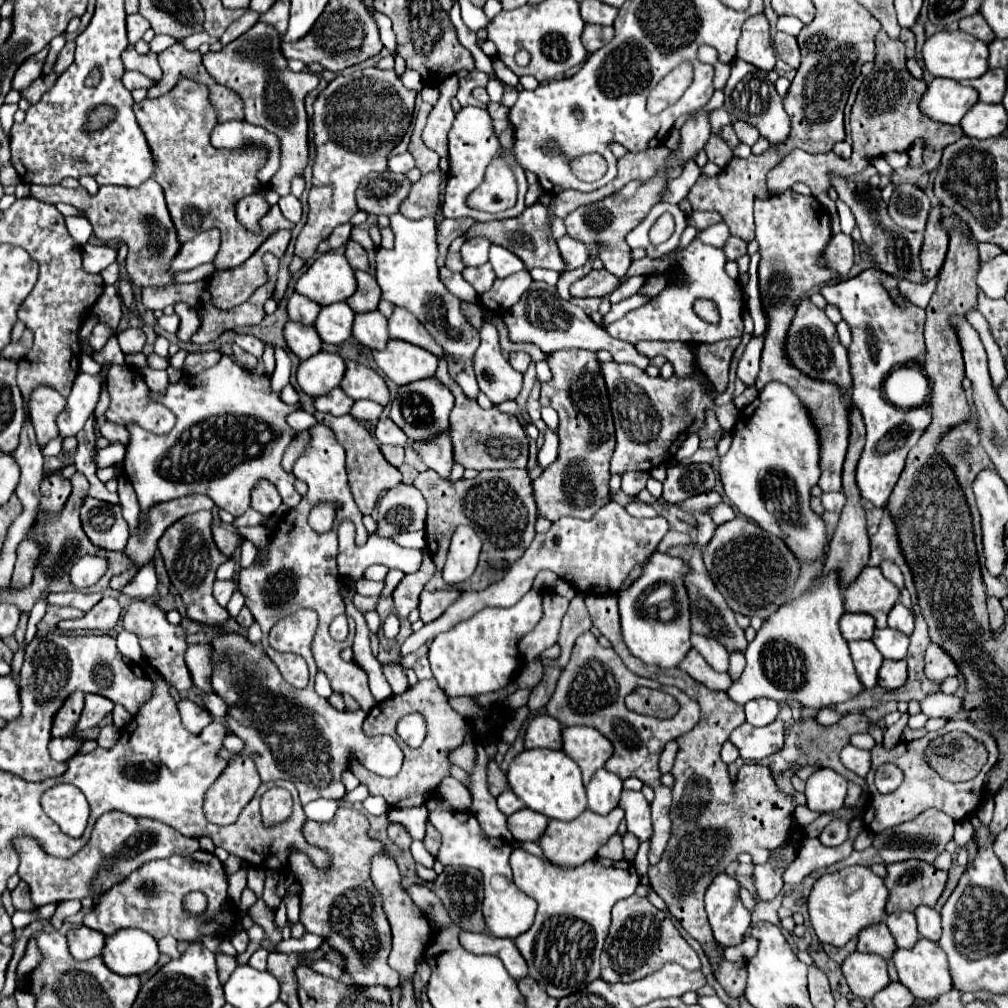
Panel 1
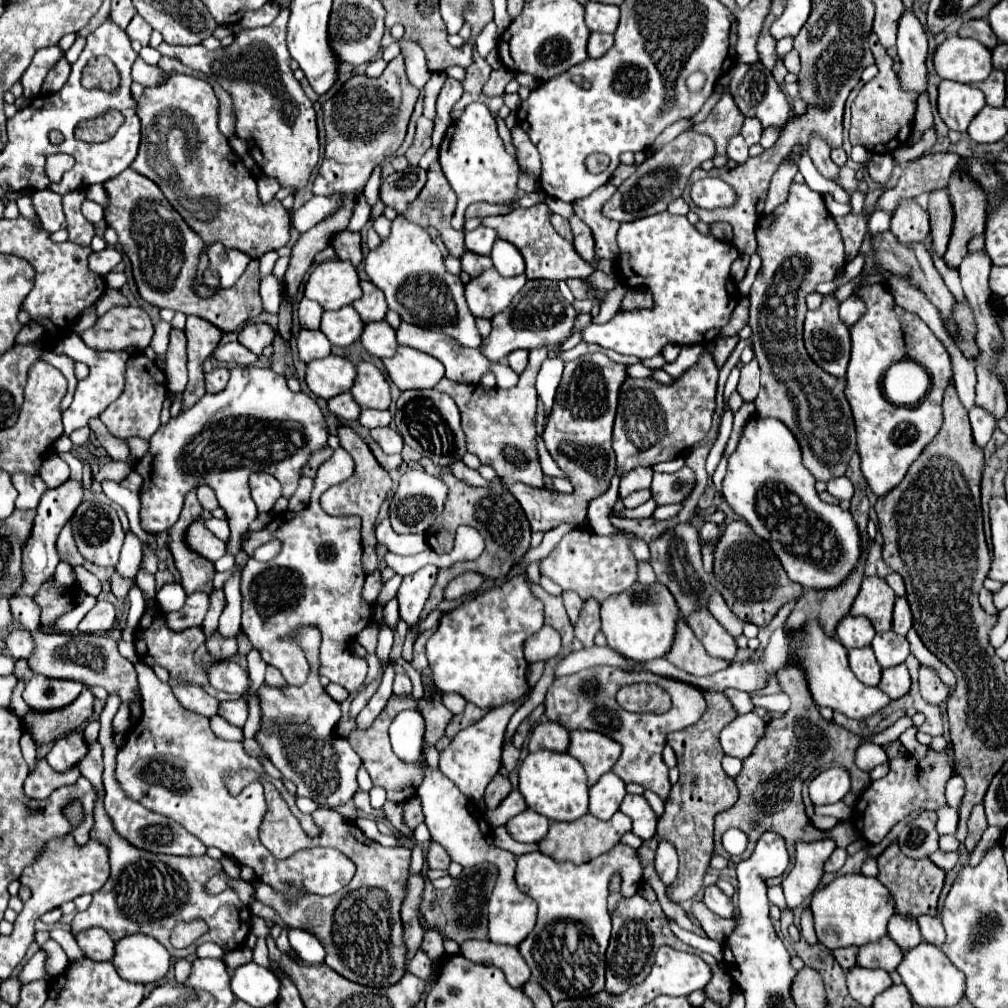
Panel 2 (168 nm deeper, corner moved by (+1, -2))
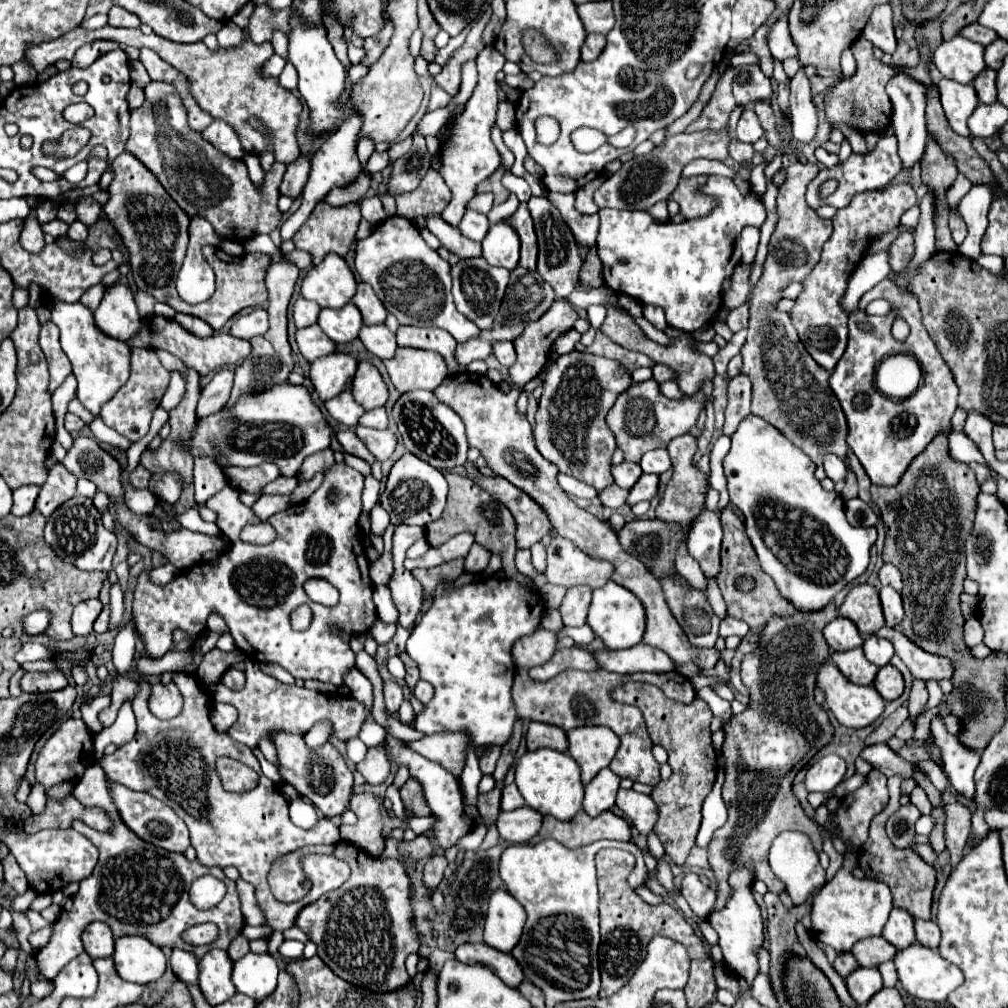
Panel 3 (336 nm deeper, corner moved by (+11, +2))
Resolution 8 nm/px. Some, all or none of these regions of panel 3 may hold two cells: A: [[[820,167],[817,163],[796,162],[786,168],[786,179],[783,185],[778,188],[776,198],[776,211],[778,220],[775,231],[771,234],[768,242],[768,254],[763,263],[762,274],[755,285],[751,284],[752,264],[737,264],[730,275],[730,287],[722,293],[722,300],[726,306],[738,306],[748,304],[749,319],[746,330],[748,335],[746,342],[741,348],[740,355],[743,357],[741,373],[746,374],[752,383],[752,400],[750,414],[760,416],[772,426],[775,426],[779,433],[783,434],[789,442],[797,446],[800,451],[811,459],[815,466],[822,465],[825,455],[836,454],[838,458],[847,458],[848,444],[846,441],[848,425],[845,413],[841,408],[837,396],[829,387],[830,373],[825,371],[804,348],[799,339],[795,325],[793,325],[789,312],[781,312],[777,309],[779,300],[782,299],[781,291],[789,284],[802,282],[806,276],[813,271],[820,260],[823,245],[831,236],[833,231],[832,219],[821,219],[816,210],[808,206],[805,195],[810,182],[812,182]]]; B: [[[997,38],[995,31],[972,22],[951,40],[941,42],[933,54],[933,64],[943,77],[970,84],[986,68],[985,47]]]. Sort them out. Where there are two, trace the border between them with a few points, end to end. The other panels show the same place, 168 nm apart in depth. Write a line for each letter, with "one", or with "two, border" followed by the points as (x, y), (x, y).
A: one
B: two, border (958, 34), (978, 42), (984, 47)

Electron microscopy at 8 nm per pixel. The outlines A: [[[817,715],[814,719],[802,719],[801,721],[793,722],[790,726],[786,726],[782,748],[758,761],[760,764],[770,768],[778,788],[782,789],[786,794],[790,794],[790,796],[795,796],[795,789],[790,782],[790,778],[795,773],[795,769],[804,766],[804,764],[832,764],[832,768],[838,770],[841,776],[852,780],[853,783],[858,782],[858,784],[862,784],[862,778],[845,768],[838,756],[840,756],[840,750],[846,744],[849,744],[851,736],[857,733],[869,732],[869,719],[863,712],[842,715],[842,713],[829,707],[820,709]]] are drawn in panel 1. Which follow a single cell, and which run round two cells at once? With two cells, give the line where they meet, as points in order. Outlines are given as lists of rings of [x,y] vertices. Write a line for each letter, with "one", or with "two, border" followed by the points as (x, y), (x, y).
A: two, border (842, 715), (835, 723), (828, 726), (819, 724), (814, 718)

